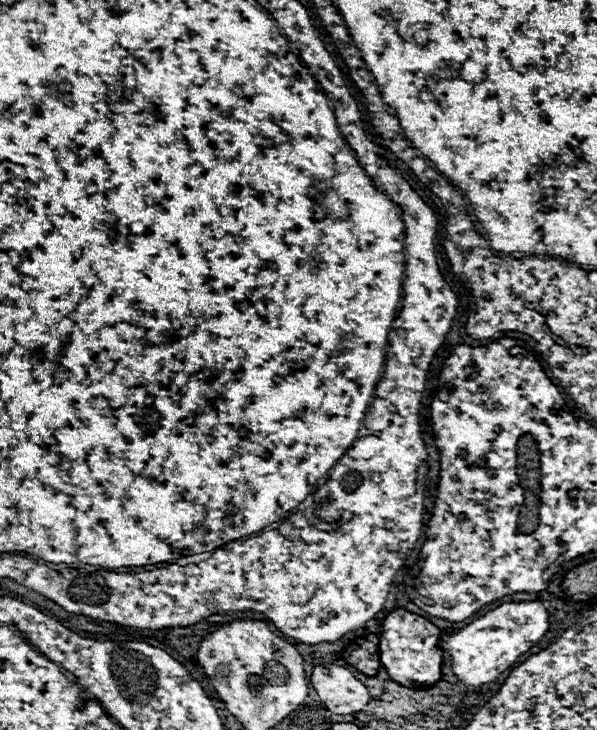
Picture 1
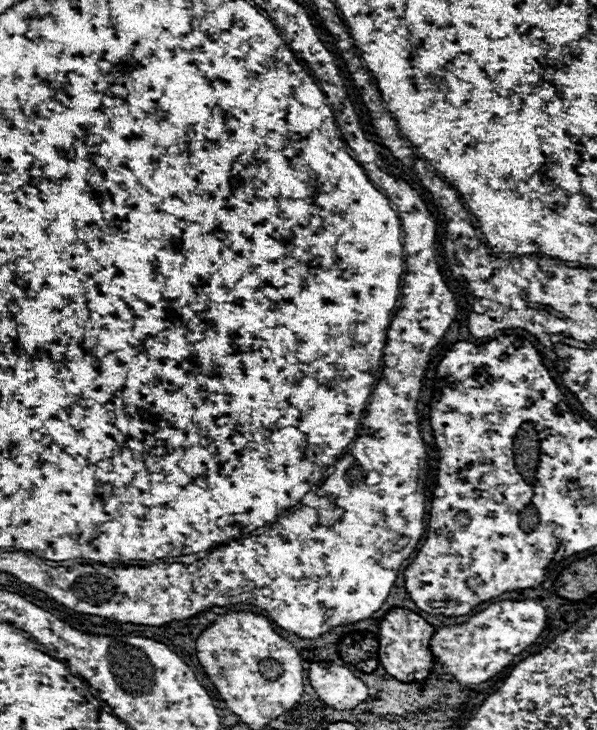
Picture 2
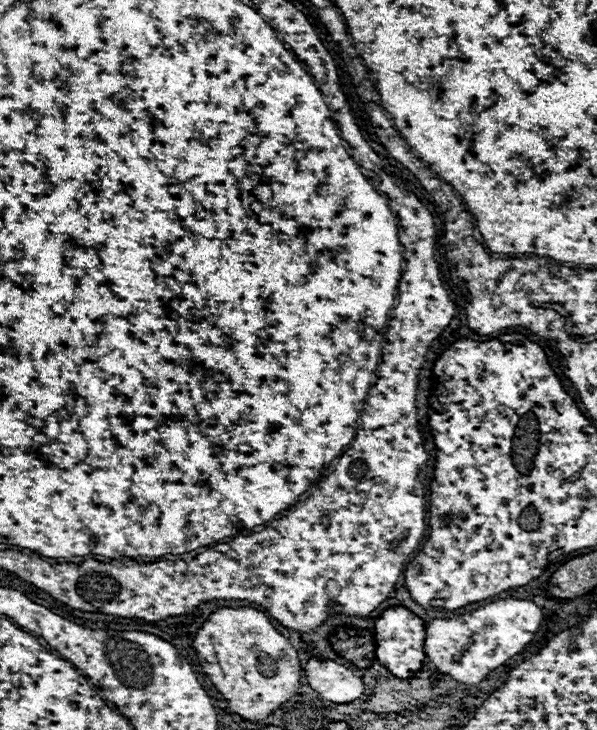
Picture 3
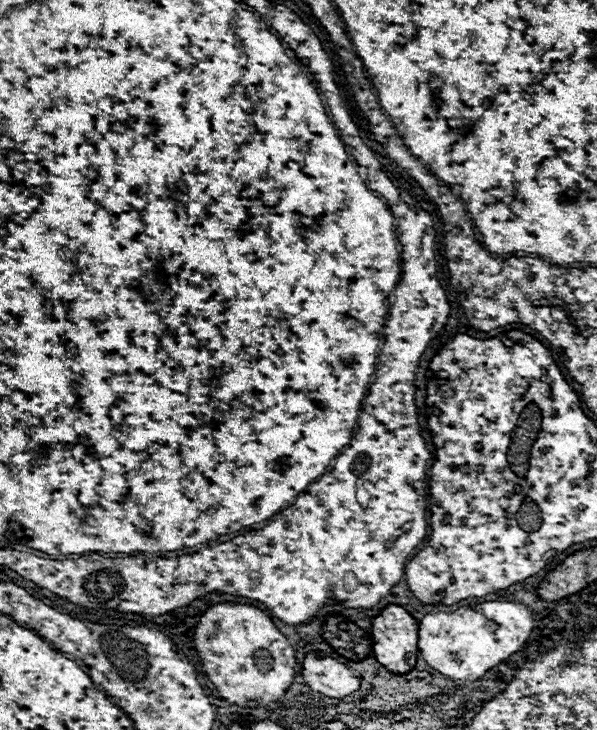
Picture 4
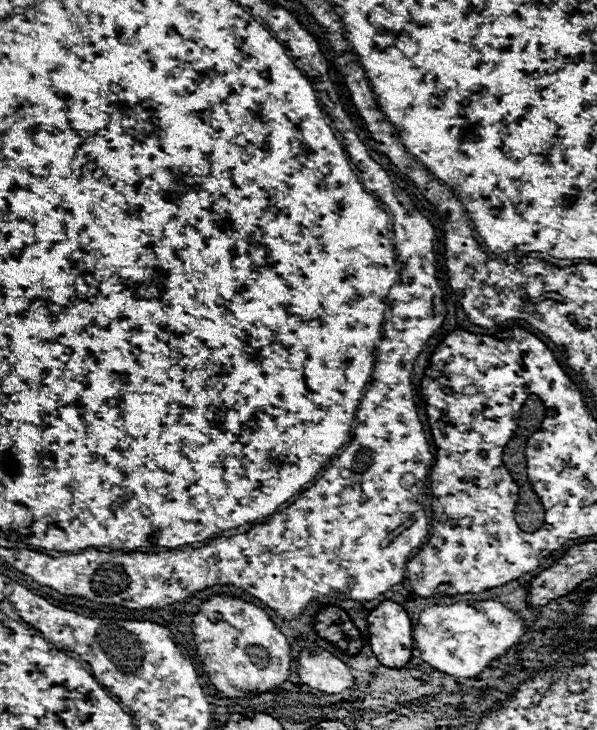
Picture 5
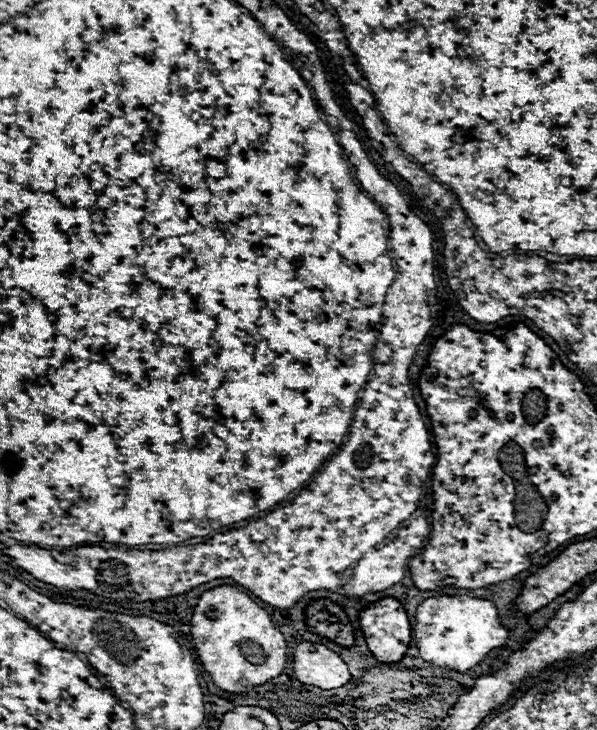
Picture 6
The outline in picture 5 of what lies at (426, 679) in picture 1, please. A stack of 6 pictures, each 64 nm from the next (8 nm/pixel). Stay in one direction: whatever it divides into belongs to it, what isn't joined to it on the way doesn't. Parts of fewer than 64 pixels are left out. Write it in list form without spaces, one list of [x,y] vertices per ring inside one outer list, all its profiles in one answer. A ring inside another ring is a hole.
[[[380,602],[368,616],[368,644],[380,664],[388,668],[402,668],[412,654],[412,622],[406,610],[392,602]]]

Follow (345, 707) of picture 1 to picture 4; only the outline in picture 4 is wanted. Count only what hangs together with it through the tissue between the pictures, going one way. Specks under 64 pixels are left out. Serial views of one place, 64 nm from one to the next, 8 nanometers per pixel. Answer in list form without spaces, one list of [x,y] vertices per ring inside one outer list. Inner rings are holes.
[[[308,652],[304,656],[302,678],[304,684],[328,698],[344,698],[360,688],[360,680],[346,664],[330,656],[320,656],[316,652]]]

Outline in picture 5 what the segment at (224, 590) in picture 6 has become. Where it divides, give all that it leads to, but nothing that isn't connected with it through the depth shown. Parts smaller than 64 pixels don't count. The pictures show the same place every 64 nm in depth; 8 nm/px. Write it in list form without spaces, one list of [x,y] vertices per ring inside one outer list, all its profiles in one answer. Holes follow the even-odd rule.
[[[228,594],[210,596],[200,604],[192,632],[204,672],[226,698],[236,698],[236,692],[268,692],[288,678],[292,658],[286,636],[274,626],[266,610],[252,602]]]

